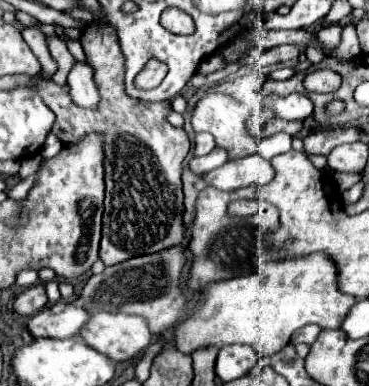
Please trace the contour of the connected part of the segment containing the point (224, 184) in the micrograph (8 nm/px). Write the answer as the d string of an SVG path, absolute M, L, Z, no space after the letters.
M249 155L243 159L233 159L223 167L203 175L209 185L215 185L223 191L235 191L255 183L269 183L275 177L275 169L261 155Z

